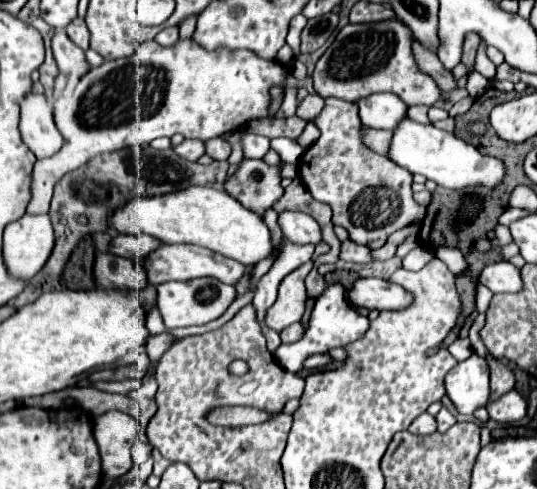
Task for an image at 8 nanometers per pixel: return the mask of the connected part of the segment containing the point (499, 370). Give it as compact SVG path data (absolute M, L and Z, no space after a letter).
M488 358L488 364L490 364L490 402L494 402L506 392L514 390L514 374L496 358Z

